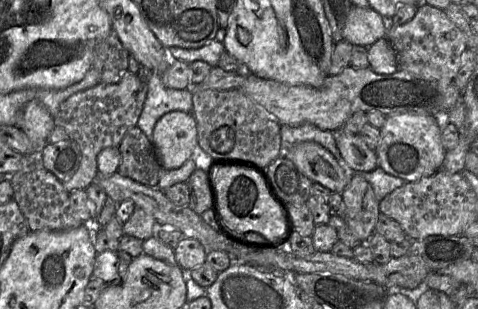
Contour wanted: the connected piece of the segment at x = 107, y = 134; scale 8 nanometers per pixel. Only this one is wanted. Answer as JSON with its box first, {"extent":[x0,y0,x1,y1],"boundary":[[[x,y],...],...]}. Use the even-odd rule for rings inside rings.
{"extent":[53,70,147,193],"boundary":[[[127,70],[119,82],[114,84],[100,82],[92,88],[71,95],[60,105],[53,117],[54,124],[62,127],[81,151],[78,169],[71,178],[63,181],[68,193],[75,189],[86,190],[96,180],[98,154],[104,148],[118,147],[125,133],[137,126],[146,96],[147,83],[142,82],[137,74]]]}

